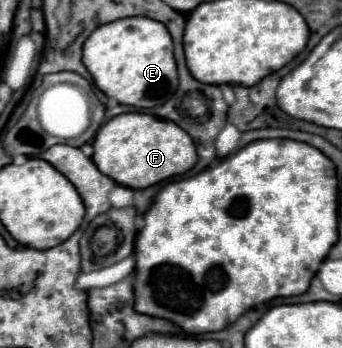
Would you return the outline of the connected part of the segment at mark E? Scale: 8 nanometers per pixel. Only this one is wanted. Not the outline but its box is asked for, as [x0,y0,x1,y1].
[83,18,177,108]

